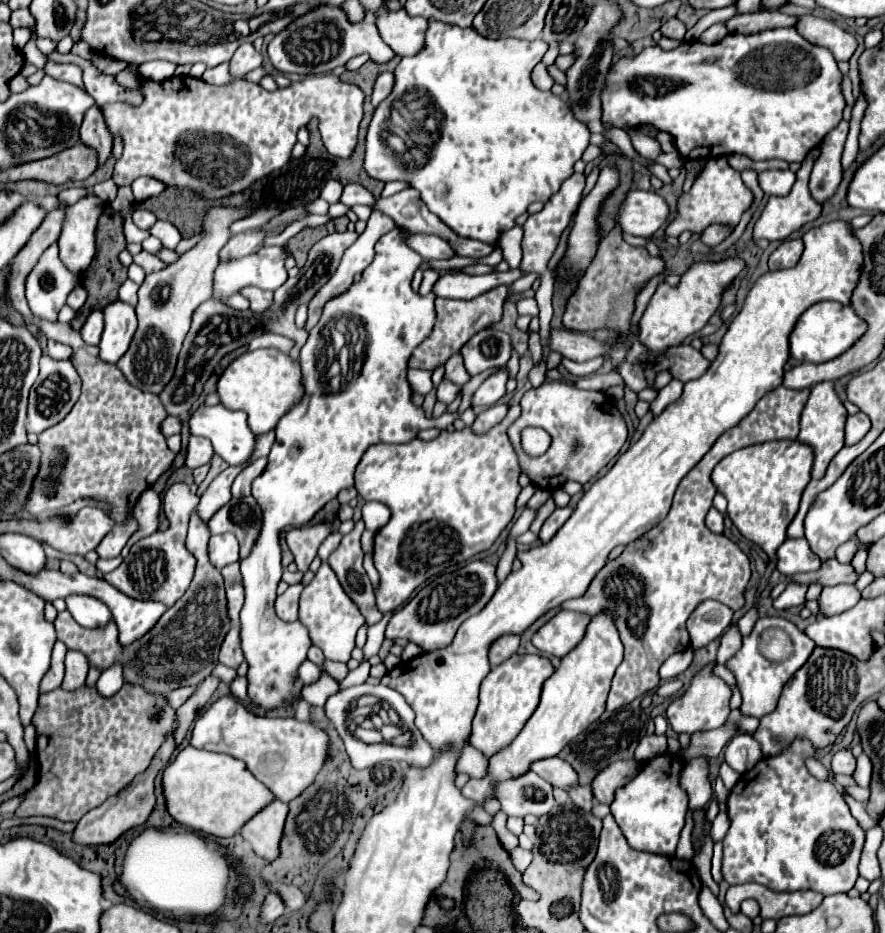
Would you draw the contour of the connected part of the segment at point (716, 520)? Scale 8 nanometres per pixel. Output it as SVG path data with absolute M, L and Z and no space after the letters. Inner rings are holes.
M711 507L706 515L705 522L710 531L714 531L714 533L722 533L722 527L724 527L724 517L722 517L722 513L718 513L718 509Z

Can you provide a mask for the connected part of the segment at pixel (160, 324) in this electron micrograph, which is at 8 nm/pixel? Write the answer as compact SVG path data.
M208 207L202 225L206 235L178 261L166 265L156 273L146 275L138 291L138 329L132 337L128 351L118 361L118 367L130 385L138 387L140 391L160 393L170 383L170 379L174 377L182 341L190 329L192 313L212 295L212 271L216 269L216 263L220 259L220 249L232 237L230 225L238 219L250 217L254 211L254 207Z

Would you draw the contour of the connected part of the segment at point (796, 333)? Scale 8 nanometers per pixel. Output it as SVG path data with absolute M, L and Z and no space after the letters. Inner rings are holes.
M820 301L808 307L808 311L798 317L798 323L788 337L790 357L808 363L824 363L828 359L834 359L836 355L842 355L848 347L852 347L852 343L856 343L856 339L860 339L860 335L864 335L864 321L850 305Z

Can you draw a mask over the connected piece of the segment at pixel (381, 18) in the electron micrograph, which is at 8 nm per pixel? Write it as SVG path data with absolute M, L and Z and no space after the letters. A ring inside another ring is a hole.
M404 9L382 11L376 15L374 25L382 41L400 57L414 55L424 47L424 31L428 27L424 17L410 17Z

